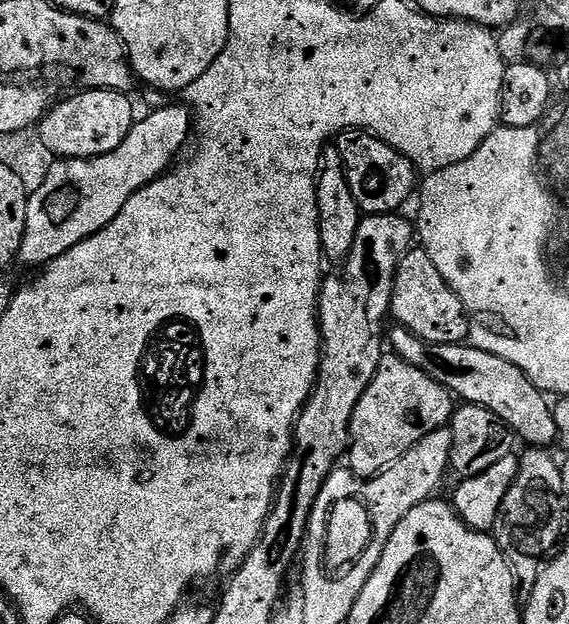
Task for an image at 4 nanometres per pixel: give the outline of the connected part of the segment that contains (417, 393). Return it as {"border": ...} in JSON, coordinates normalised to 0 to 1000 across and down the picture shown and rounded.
{"border":[[[673,569],[647,627],[633,633],[626,659],[619,659],[612,750],[627,764],[657,764],[696,736],[703,736],[738,704],[789,683],[801,654],[801,638],[759,601],[738,595],[724,582],[691,569]]]}

